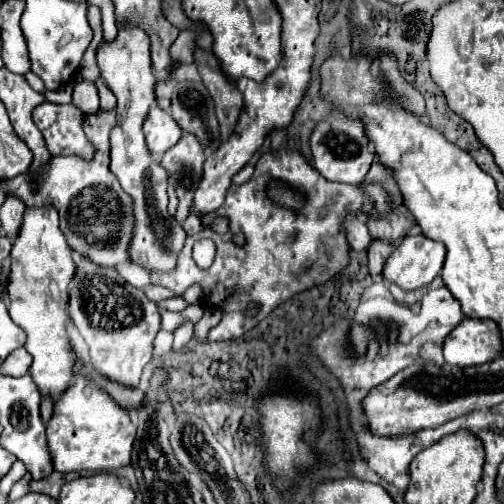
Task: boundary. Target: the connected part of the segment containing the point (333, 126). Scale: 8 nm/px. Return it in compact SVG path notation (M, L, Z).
M332 113L330 117L322 119L310 139L310 149L314 155L314 167L328 179L348 185L364 183L364 177L374 161L374 153L370 143L364 135L364 127L356 119L348 119L342 113Z

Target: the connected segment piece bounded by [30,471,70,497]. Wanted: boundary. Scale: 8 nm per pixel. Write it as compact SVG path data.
M52 471L50 477L46 479L40 479L40 481L32 481L32 489L30 491L36 491L36 493L44 493L44 495L50 495L50 497L58 497L60 495L60 489L62 485L70 481L68 475L60 475L56 471Z

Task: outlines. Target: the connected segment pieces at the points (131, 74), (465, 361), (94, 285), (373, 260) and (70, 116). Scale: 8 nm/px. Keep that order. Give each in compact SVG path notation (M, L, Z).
M126 23L124 27L118 27L118 35L112 41L104 41L98 47L96 61L104 83L112 89L112 93L118 99L116 105L118 125L112 131L110 169L118 177L124 191L128 191L134 199L136 237L132 237L132 261L146 269L170 271L176 265L176 255L184 245L186 233L182 225L166 211L168 173L164 167L160 167L160 163L154 161L152 153L144 143L144 133L142 133L142 123L148 115L148 109L156 101L154 97L156 77L152 73L152 63L150 63L150 39L144 31L140 31L140 27Z
M466 317L444 341L444 359L448 365L482 365L502 353L500 329L492 319Z
M80 259L76 279L72 281L68 313L90 347L94 371L118 385L138 387L142 371L152 357L152 341L160 329L156 303L140 289L118 281L114 269L96 267L88 259Z
M372 239L370 241L370 247L368 247L368 269L370 269L372 277L380 275L380 271L384 267L384 261L388 259L388 255L392 253L394 247L396 247L394 243L384 241L384 239Z
M46 101L36 107L32 117L52 155L84 155L84 159L92 157L92 147L88 147L88 139L82 131L82 109L72 103L56 105Z

